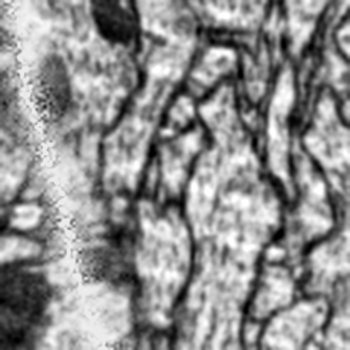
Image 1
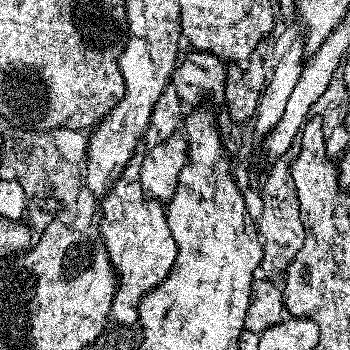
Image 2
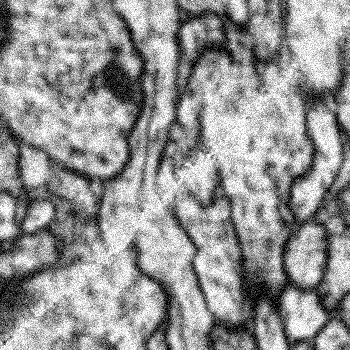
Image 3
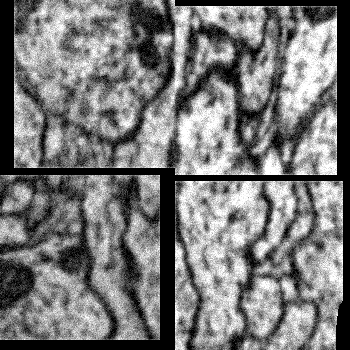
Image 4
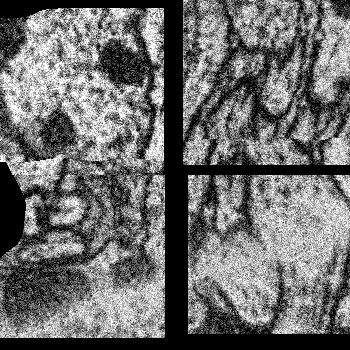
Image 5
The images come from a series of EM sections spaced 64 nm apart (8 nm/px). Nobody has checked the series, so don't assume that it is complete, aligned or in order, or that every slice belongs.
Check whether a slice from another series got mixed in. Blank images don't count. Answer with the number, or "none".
none

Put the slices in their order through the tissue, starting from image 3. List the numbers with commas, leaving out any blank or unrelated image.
3, 4, 5, 1, 2

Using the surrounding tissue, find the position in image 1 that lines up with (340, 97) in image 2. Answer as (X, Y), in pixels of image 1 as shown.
(341, 72)

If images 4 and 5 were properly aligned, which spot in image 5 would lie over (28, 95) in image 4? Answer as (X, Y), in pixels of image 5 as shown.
(11, 133)

